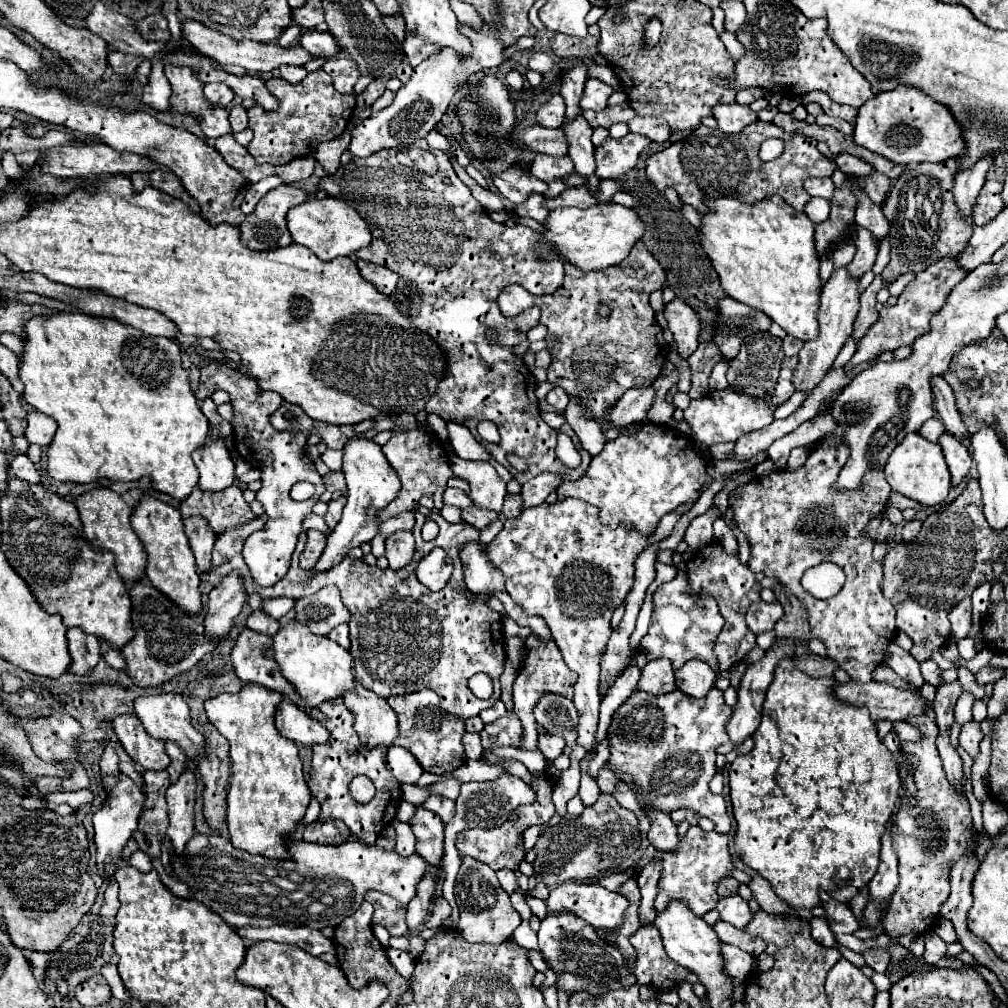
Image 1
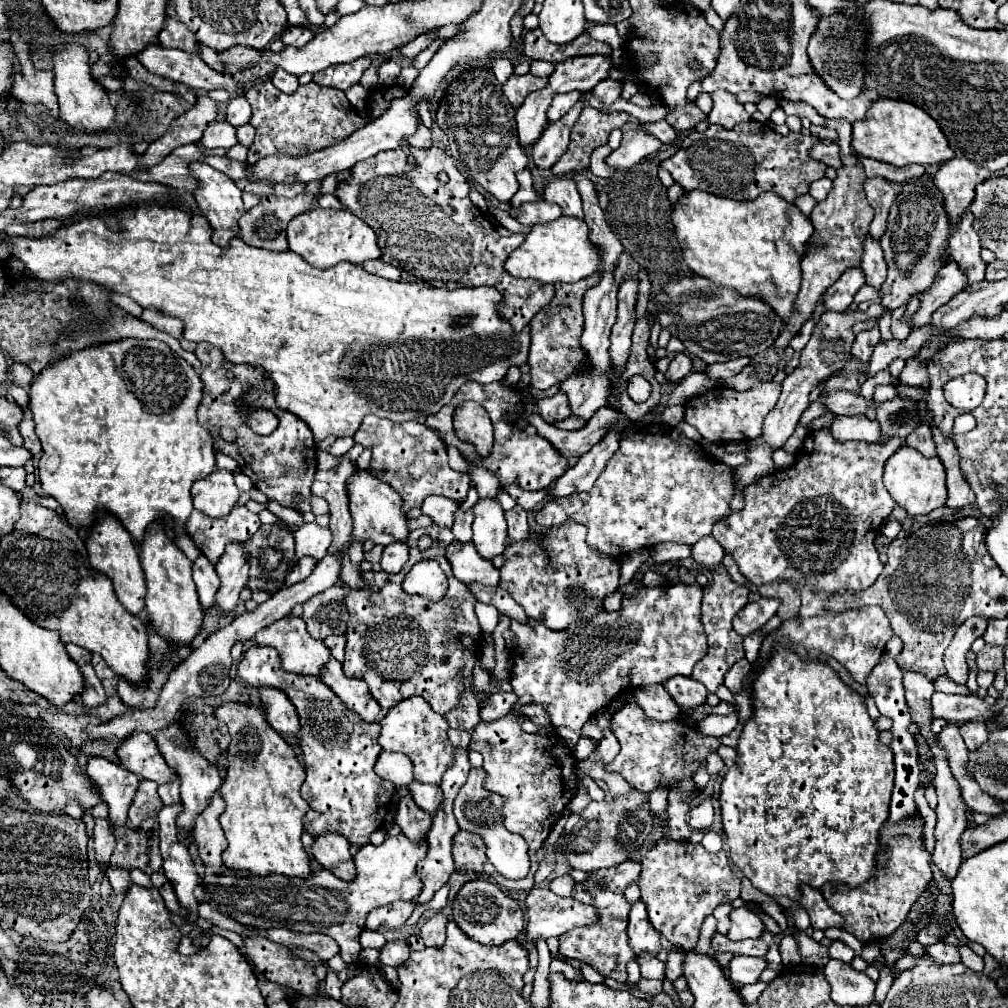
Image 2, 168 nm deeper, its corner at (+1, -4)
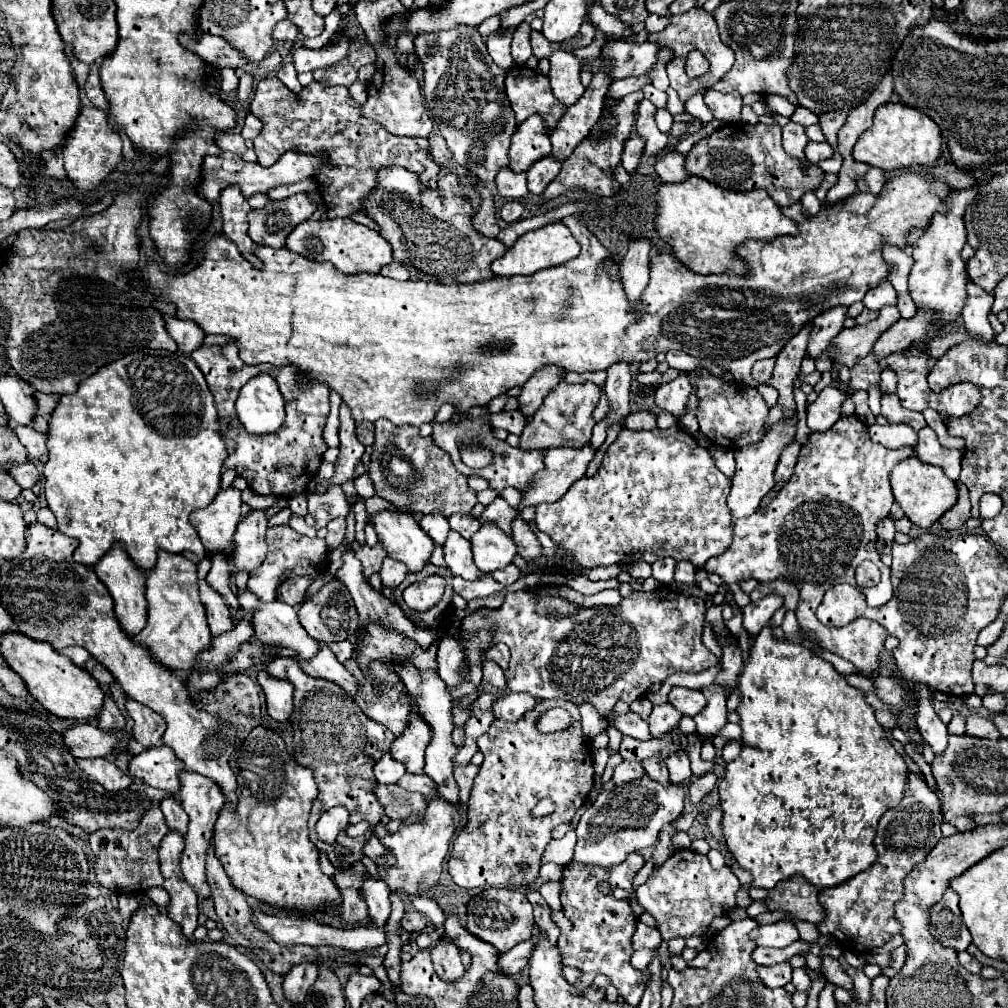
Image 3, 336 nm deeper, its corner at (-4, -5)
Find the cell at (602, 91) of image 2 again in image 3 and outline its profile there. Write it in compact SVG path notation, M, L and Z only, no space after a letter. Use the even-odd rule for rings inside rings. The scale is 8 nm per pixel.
M631 76L631 78L625 78L625 80L615 80L611 84L611 88L609 88L609 96L621 100L623 96L627 96L631 92L641 90L645 84L651 84L651 78L649 76L639 76L639 78Z

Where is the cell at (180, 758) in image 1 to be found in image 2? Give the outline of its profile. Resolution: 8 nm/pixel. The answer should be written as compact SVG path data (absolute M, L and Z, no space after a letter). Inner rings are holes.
M176 777L174 781L160 785L160 787L158 787L158 795L160 795L160 799L162 799L164 805L178 803L178 801L180 801L180 779Z

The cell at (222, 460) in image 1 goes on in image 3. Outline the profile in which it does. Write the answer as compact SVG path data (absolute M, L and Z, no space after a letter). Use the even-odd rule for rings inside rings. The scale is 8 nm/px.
M235 488L221 490L207 508L195 510L189 520L205 546L207 558L215 554L231 556L235 550L233 534L241 522L241 492Z

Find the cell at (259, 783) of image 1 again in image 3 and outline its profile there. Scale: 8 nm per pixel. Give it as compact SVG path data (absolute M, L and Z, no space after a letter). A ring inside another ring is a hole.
M257 726L245 738L241 748L233 754L229 762L235 778L237 778L237 808L233 810L229 804L223 806L219 814L219 822L215 824L215 856L225 868L231 884L243 894L255 898L257 902L265 902L275 906L277 910L285 910L291 914L311 916L315 912L325 912L329 908L341 906L341 894L335 882L325 876L319 868L319 850L309 840L307 820L311 812L311 804L317 798L319 790L311 770L299 766L285 750L285 742L275 732Z

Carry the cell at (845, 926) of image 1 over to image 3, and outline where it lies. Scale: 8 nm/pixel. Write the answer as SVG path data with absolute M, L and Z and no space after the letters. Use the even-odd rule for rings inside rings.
M791 876L781 880L765 898L767 910L781 910L803 922L819 922L823 908L817 902L819 890L803 876Z

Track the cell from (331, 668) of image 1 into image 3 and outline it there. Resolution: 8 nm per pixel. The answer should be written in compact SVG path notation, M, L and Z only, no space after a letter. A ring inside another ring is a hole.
M279 600L275 602L259 602L253 608L253 616L251 616L253 628L255 628L255 636L263 642L263 644L279 644L279 646L287 646L291 650L297 652L297 660L307 660L311 656L317 654L319 650L319 642L315 642L305 630L303 626L299 626L299 618L297 618L297 610L293 606L287 606Z

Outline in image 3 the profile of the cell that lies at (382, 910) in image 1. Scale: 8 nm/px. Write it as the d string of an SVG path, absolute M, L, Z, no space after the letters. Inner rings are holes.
M407 910L405 916L403 916L403 920L401 920L401 926L403 926L407 932L411 932L411 934L419 934L419 932L423 932L425 926L427 926L427 916L423 916L423 914L417 912L417 910Z

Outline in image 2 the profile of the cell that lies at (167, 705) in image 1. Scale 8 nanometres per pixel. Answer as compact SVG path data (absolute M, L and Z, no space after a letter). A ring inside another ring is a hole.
M178 721L166 725L164 729L154 733L154 741L162 753L162 757L166 759L166 763L180 775L180 797L182 797L182 813L178 815L178 825L182 825L182 833L190 833L194 827L194 817L198 813L202 813L202 807L206 807L206 801L210 801L210 797L214 795L214 791L222 785L222 777L220 777L220 769L216 763L210 763L204 755L200 755L200 751L186 741L186 745L176 745L176 737L182 737L182 725Z

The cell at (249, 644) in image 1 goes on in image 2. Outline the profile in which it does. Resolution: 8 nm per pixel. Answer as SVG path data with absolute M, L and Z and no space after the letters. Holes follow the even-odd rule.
M250 647L238 663L238 677L258 689L276 687L284 691L298 709L302 721L298 739L306 761L302 797L310 803L310 811L304 815L304 829L312 837L318 837L326 831L336 831L358 847L370 843L370 835L382 829L388 805L396 795L396 785L380 779L374 773L374 763L382 753L378 743L380 725L370 725L362 721L362 717L358 717L354 711L346 709L336 693L322 681L310 681L310 677L294 677L292 673L280 669L278 651L274 647Z

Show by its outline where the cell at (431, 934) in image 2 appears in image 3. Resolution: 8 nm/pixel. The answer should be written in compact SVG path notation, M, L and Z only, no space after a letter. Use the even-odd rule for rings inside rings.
M439 938L439 942L429 948L429 952L433 958L435 972L443 982L455 982L465 974L465 966L461 962L459 948L453 942Z

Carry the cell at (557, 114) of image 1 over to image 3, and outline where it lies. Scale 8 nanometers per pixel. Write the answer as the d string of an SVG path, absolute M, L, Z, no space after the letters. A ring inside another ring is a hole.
M555 50L549 56L551 62L551 88L557 100L561 100L565 106L575 104L581 94L583 94L583 84L579 82L579 72L581 72L581 62L575 54L565 52L565 50Z

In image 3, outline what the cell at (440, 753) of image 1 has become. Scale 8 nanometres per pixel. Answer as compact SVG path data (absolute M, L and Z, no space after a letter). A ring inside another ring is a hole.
M411 714L411 722L403 736L395 738L391 744L391 756L401 762L409 774L423 774L425 766L425 748L431 742L431 728L419 718Z

